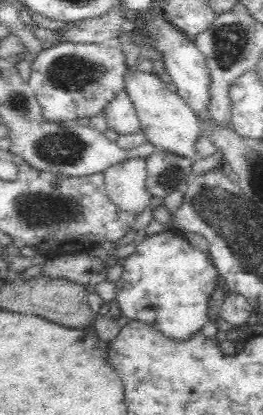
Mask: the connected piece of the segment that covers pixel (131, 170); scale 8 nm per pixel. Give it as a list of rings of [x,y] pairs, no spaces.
[[[132,156],[104,171],[105,186],[112,202],[127,211],[142,213],[149,205],[151,195],[145,190],[146,158]]]

